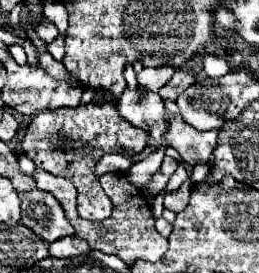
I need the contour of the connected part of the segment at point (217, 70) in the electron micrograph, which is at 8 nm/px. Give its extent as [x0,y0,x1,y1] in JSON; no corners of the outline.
[204,54,228,78]

